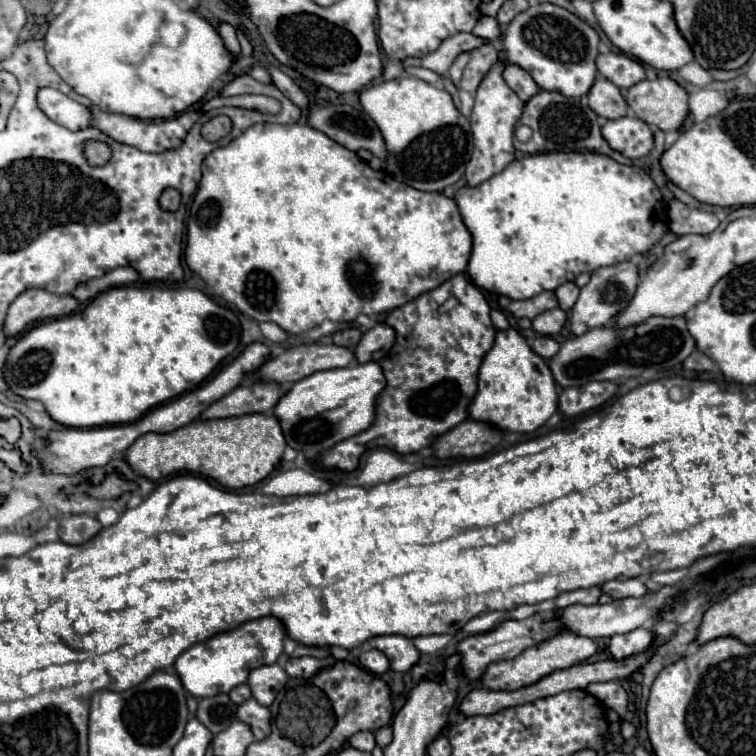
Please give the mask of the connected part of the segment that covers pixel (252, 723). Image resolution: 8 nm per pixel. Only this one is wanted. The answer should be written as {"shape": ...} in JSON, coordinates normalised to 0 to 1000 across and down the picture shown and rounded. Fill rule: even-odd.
{"shape":[[[328,923],[315,934],[312,950],[328,958],[339,976],[352,976],[352,971],[357,971],[357,939],[336,929],[336,923]]]}

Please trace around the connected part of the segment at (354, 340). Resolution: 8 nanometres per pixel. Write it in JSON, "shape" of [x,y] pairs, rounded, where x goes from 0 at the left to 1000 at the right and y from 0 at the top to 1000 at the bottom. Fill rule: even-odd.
{"shape":[[[458,434],[458,437],[452,437],[452,439],[444,439],[444,442],[439,444],[439,452],[442,452],[444,458],[452,458],[452,460],[463,460],[463,463],[466,463],[466,460],[474,455],[476,444],[479,444],[479,439],[476,439],[474,434]]]}

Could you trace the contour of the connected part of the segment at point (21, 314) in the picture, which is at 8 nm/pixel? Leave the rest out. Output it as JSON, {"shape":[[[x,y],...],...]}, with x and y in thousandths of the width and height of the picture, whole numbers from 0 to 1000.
{"shape":[[[34,384],[11,407],[5,442],[19,447],[42,431],[48,423],[71,423],[103,410],[103,399],[95,392],[74,392],[61,384]]]}

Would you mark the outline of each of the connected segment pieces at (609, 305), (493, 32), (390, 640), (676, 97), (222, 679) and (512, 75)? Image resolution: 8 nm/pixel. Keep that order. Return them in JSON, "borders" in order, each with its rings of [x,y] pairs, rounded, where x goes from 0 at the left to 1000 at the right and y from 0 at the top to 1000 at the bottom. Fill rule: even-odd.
{"borders":[[[[820,347],[820,349],[804,352],[804,354],[786,357],[780,373],[767,384],[767,392],[754,413],[754,423],[751,423],[754,437],[762,444],[767,444],[783,434],[802,431],[804,426],[810,426],[833,402],[841,376],[844,376],[844,354],[836,347]],[[804,413],[807,413],[807,423],[804,423]]],[[[638,21],[635,26],[632,26],[632,32],[627,34],[627,40],[624,40],[630,48],[638,48],[638,50],[648,50],[648,53],[653,53],[653,50],[661,50],[664,48],[664,40],[661,40],[661,32],[659,32],[659,26],[656,24],[648,24],[648,21]]],[[[526,839],[495,841],[487,847],[487,852],[497,860],[505,860],[516,870],[516,881],[524,889],[537,889],[545,878],[553,876],[553,868],[556,868],[545,847],[537,841],[526,841]]],[[[884,101],[881,103],[868,103],[868,106],[849,106],[849,108],[839,111],[831,119],[828,135],[831,135],[831,143],[836,146],[831,152],[841,152],[847,159],[852,159],[854,164],[860,164],[860,167],[865,167],[876,175],[897,172],[905,164],[905,159],[913,148],[910,146],[910,122]]],[[[349,815],[325,823],[304,836],[288,839],[275,849],[257,852],[251,860],[235,868],[230,881],[243,910],[259,923],[304,915],[310,907],[325,902],[325,894],[336,881],[362,878],[376,860],[376,844],[378,844],[378,831],[373,820],[368,820],[365,815]]],[[[667,82],[664,103],[693,135],[712,122],[712,111],[704,106],[704,101],[696,93],[690,93],[688,87],[677,85],[677,82]]]]}

